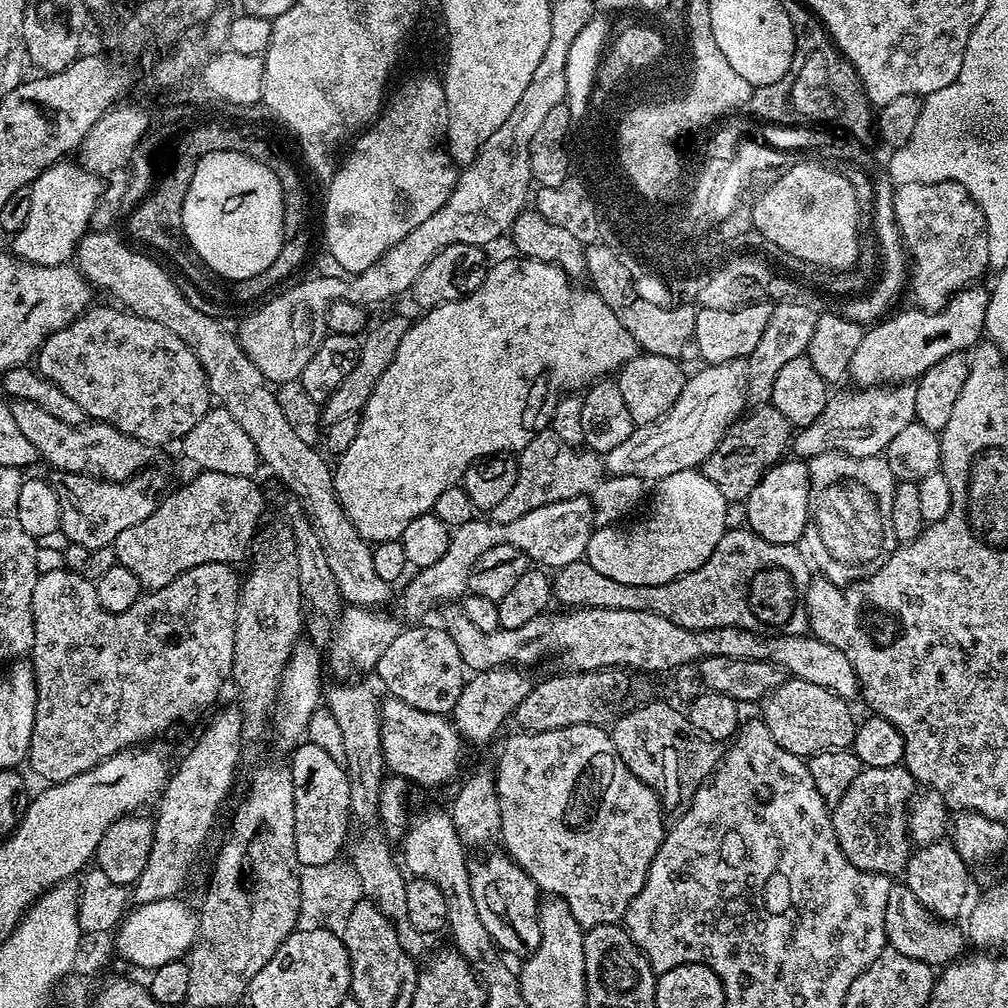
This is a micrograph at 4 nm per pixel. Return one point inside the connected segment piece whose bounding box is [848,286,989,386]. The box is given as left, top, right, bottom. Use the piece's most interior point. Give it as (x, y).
(898, 349)

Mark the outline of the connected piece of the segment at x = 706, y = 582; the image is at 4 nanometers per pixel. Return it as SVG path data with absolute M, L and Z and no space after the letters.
M741 526L741 528L729 527L722 534L718 546L714 546L714 554L710 554L710 558L706 558L706 562L702 562L702 566L698 566L698 570L690 570L686 574L658 586L630 586L626 582L614 582L614 578L606 578L606 574L594 570L594 566L590 566L587 559L575 560L570 562L570 566L555 569L554 575L551 577L552 594L555 603L557 605L559 603L564 604L560 606L568 610L574 608L642 610L643 612L653 612L662 618L670 618L670 622L690 630L738 628L738 622L740 622L740 596L742 596L740 594L740 584L746 584L748 576L754 570L754 564L758 564L760 554L771 545L770 542L760 539L747 526Z

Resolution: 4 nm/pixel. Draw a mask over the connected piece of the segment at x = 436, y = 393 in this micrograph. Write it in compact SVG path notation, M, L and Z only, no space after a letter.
M515 258L516 260L500 260L484 276L484 281L473 292L469 291L462 299L454 302L439 304L436 308L429 308L423 313L420 321L416 320L409 331L402 338L398 352L386 372L379 378L366 402L360 425L358 438L350 445L350 450L341 454L334 464L332 481L336 496L346 510L350 522L359 530L360 537L369 542L381 540L399 540L400 535L410 526L410 522L419 516L427 516L432 512L434 502L438 502L438 494L442 490L459 485L464 479L464 472L481 456L494 456L498 452L509 454L519 453L525 448L538 432L545 431L552 423L552 415L558 406L561 394L572 394L593 382L607 377L623 368L628 360L638 355L634 338L630 338L630 330L614 318L614 310L602 302L597 292L591 287L579 288L579 283L573 282L568 275L560 269L559 264L547 264L541 260Z

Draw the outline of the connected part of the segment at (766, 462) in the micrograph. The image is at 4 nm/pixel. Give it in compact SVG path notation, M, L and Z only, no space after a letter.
M756 406L751 411L729 428L722 442L718 442L712 459L706 464L710 482L714 482L718 490L722 490L729 502L747 501L756 481L764 477L775 464L785 459L794 436L793 424L782 414L778 414L775 406Z

